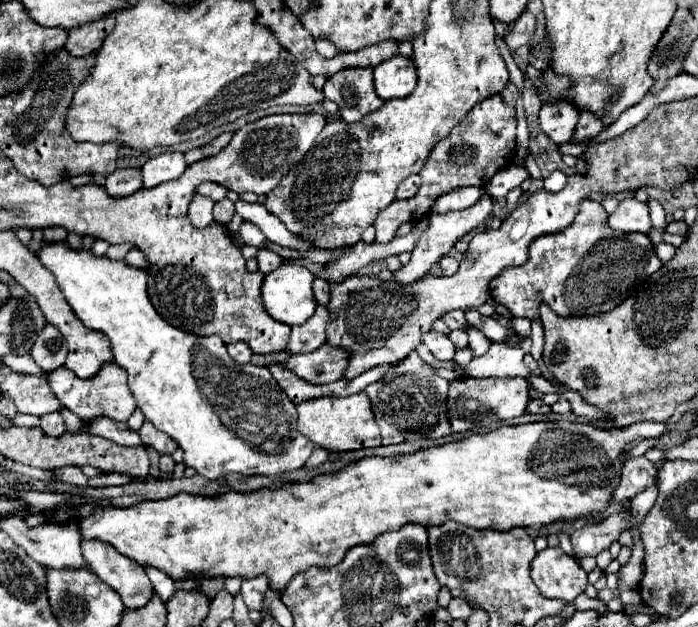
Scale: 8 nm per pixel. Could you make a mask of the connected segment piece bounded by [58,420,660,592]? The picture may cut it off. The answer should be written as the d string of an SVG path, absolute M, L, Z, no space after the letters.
M554 420L502 426L488 434L472 434L458 442L424 448L398 458L366 456L346 464L334 474L318 474L308 482L292 482L280 488L226 492L210 498L182 492L166 500L144 500L132 508L82 506L72 510L62 506L66 512L58 516L58 522L72 518L74 512L74 516L82 518L84 540L96 538L108 542L120 554L142 566L150 564L166 572L172 580L190 576L202 578L202 574L242 578L268 574L270 586L280 592L294 574L304 572L310 566L336 566L352 546L368 544L388 530L400 530L410 522L406 514L412 514L412 524L434 526L454 520L476 530L510 530L514 526L542 528L554 520L596 514L606 508L612 490L620 482L622 466L618 456L624 450L624 444L634 438L654 436L654 430L660 430L658 422L638 422L622 430L602 430L594 424Z

